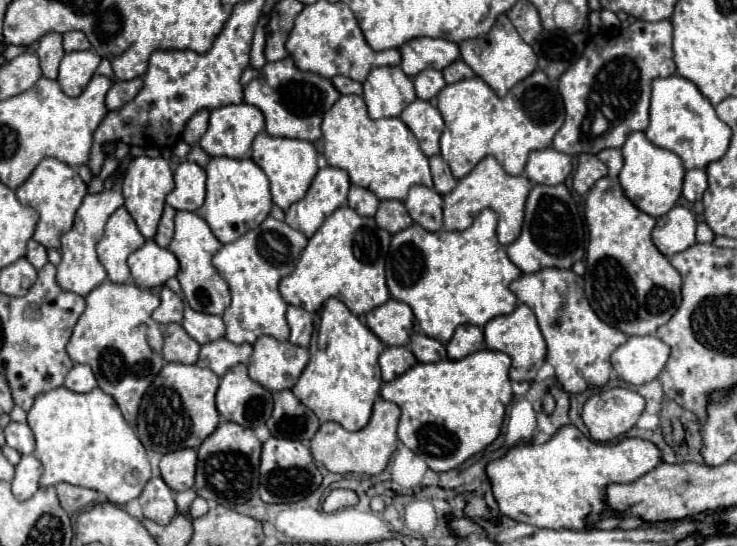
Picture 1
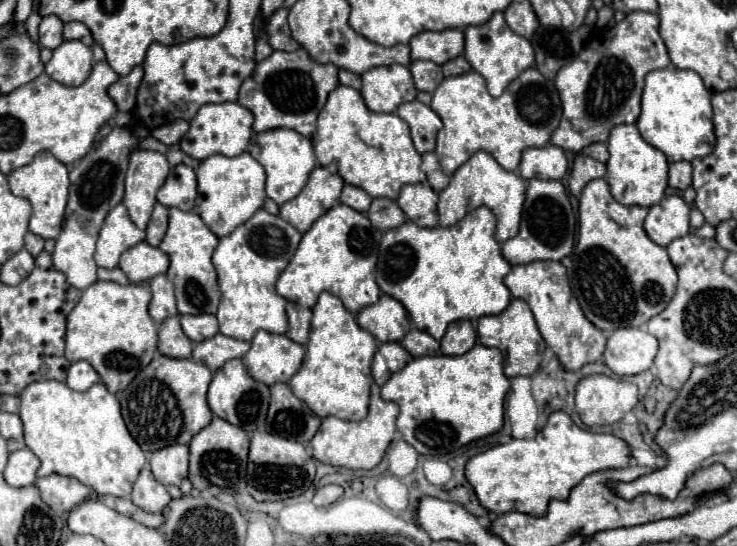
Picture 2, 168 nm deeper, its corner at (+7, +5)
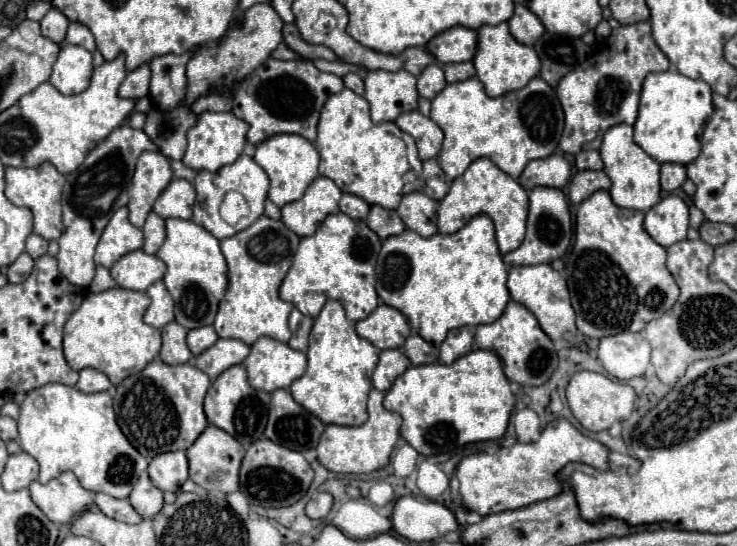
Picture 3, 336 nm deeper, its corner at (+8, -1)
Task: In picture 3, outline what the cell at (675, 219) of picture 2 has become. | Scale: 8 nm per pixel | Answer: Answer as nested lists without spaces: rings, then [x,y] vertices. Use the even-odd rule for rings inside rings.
[[[678,195],[664,197],[650,211],[646,211],[644,229],[662,247],[670,247],[686,239],[688,205]]]

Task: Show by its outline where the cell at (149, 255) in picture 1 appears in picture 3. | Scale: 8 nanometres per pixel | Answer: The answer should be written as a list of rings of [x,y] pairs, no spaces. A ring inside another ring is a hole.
[[[142,249],[126,253],[110,269],[116,283],[132,291],[146,291],[154,281],[164,277],[164,271],[164,263],[156,255],[148,255]]]

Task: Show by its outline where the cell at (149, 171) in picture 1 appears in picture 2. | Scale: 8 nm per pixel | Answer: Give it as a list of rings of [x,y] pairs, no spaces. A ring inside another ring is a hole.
[[[147,149],[131,153],[125,177],[123,205],[127,207],[131,221],[139,229],[147,227],[147,221],[157,203],[155,193],[165,183],[167,175],[169,175],[169,163],[163,153]]]

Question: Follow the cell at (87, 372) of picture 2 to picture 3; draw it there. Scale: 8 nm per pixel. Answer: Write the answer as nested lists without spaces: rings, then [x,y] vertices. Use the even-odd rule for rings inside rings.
[[[82,369],[80,371],[80,379],[76,383],[78,391],[84,393],[96,393],[96,391],[106,391],[110,389],[110,381],[104,373],[96,371],[96,369]]]

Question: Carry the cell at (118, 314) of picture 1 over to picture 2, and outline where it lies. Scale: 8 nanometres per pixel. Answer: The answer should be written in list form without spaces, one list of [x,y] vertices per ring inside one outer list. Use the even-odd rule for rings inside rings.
[[[95,281],[67,317],[65,357],[71,363],[79,359],[91,363],[111,393],[125,389],[157,351],[157,325],[147,313],[149,301],[151,289],[145,285]]]

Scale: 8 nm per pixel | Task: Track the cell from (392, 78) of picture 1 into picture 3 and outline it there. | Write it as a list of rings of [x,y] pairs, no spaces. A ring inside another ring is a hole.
[[[370,71],[364,79],[366,85],[366,101],[370,103],[370,115],[374,123],[382,121],[394,121],[400,113],[414,111],[418,107],[418,91],[416,91],[416,77],[408,71]]]

